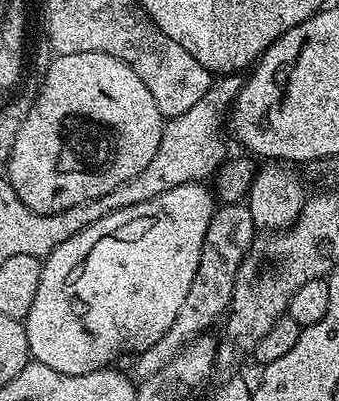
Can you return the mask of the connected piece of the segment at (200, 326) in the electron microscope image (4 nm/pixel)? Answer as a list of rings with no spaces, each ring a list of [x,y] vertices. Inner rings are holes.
[[[225,203],[214,212],[203,239],[199,267],[195,271],[195,279],[191,279],[187,299],[183,299],[183,307],[179,307],[179,315],[175,315],[175,323],[171,323],[167,335],[163,335],[159,343],[155,343],[148,351],[136,358],[139,374],[146,375],[159,371],[178,350],[184,348],[194,338],[212,330],[209,328],[212,327],[213,320],[217,316],[220,318],[228,310],[239,263],[243,263],[245,253],[252,247],[254,240],[255,228],[251,211],[245,203]]]

